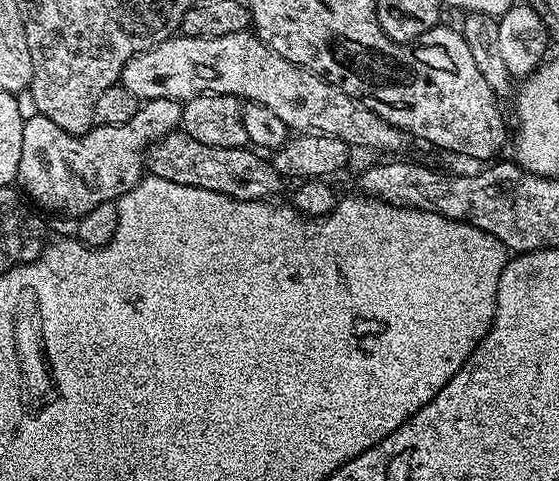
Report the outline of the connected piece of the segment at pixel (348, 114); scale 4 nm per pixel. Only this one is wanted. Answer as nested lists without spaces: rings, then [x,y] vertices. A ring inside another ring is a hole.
[[[252,32],[218,37],[186,37],[174,35],[142,53],[136,53],[123,67],[119,84],[127,87],[138,102],[171,99],[187,102],[204,93],[224,93],[245,103],[262,105],[279,115],[286,129],[303,133],[322,133],[350,147],[382,149],[385,155],[397,155],[411,144],[399,127],[379,119],[375,111],[363,107],[351,95],[339,91],[319,73],[283,59]]]

